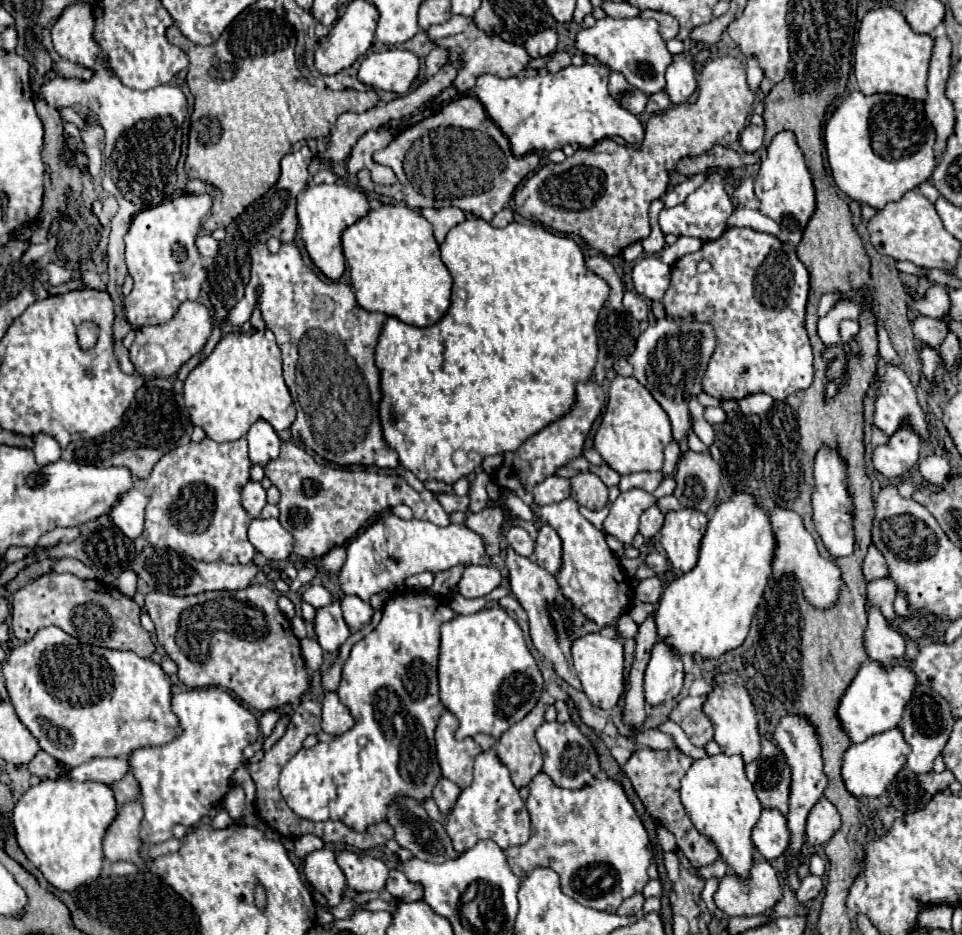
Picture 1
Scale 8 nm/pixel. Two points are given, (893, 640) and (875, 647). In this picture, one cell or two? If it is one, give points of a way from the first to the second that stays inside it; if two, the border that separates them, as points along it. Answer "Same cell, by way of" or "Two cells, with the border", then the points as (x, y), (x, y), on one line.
Same cell, by way of (875, 645)

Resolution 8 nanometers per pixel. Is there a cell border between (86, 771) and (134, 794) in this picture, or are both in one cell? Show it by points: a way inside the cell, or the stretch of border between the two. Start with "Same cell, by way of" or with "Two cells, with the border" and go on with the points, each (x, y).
Two cells, with the border (111, 785), (114, 782), (122, 780), (122, 778), (124, 778), (124, 776), (126, 776), (128, 772), (132, 771)

